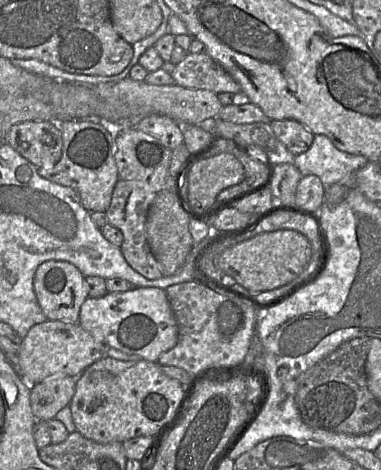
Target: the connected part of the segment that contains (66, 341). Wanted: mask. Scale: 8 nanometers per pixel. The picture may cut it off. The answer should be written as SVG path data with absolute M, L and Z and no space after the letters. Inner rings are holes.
M46 320L30 328L17 353L21 378L29 385L49 377L81 375L81 373L105 355L106 344L98 336L86 331L79 323Z

